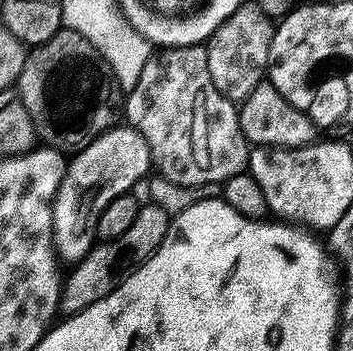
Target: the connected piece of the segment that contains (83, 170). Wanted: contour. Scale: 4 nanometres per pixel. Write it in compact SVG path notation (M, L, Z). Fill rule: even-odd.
M130 125L112 127L70 160L62 185L55 195L55 250L60 260L67 262L68 259L68 264L74 265L91 252L97 242L97 221L101 213L105 213L105 205L128 194L138 179L146 180L147 170L152 170L152 167L149 145Z

